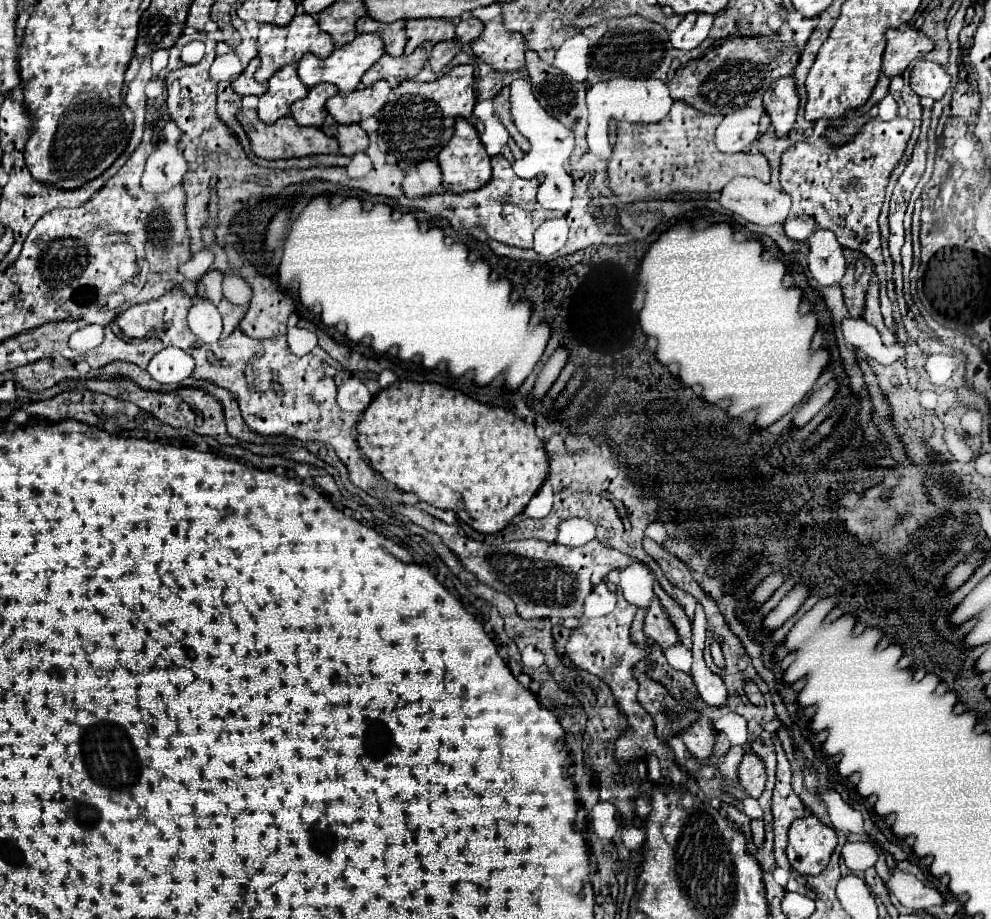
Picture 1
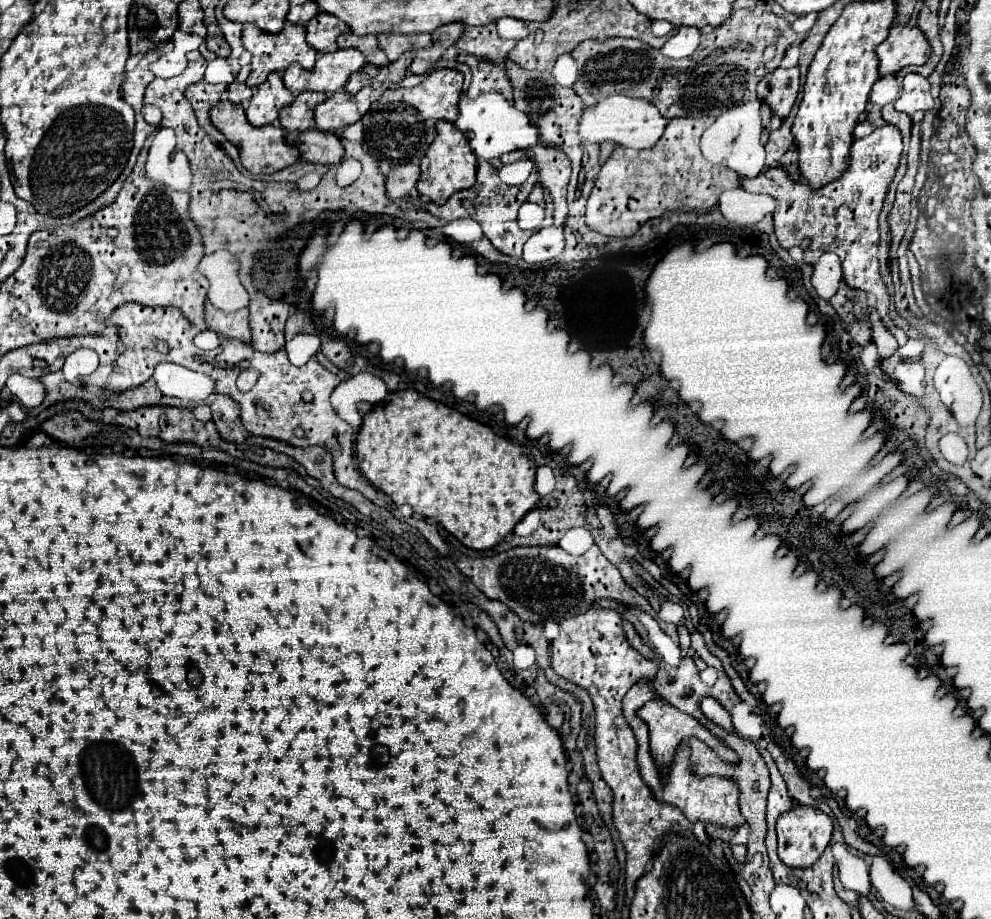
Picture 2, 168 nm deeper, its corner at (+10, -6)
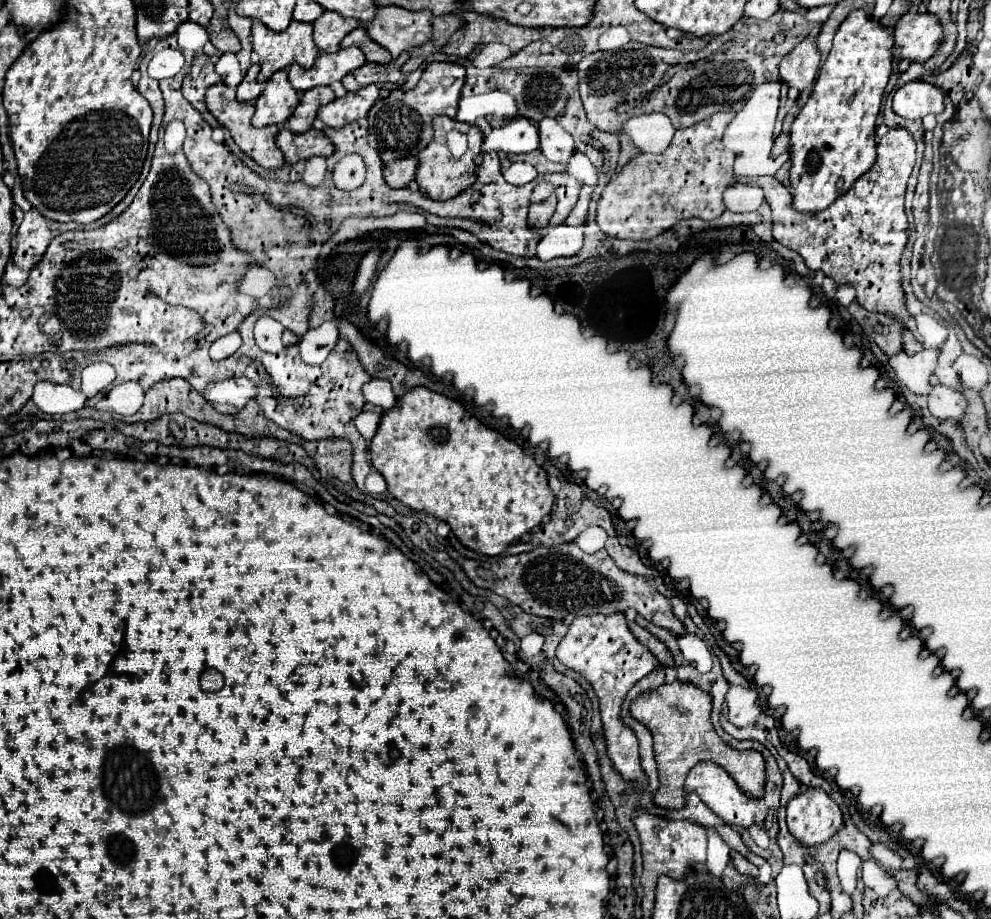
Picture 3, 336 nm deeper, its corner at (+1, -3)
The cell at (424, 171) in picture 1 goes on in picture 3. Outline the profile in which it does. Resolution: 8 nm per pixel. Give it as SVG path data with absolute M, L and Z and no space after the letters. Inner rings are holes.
M405 157L405 159L397 159L389 165L385 165L385 181L389 187L393 189L401 189L401 187L409 187L409 183L415 179L415 171L417 171L419 161L415 157Z

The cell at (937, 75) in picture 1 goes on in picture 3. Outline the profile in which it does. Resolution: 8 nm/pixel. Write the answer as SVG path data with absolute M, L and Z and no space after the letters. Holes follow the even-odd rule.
M909 81L899 87L893 95L893 111L905 119L923 119L925 115L941 113L943 111L943 91L927 81Z

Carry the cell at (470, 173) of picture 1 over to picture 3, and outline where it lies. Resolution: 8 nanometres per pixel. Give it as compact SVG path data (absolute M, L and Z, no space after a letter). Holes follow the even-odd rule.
M435 117L433 119L433 127L435 127L435 137L433 141L419 153L419 169L417 169L417 183L419 187L427 193L427 197L435 199L435 201L447 201L457 197L463 189L471 187L477 179L475 171L477 171L477 163L475 157L481 153L481 143L483 143L483 133L479 127L459 122L449 117ZM457 130L466 136L469 133L469 144L467 153L461 159L455 159L449 149L447 149L447 133Z

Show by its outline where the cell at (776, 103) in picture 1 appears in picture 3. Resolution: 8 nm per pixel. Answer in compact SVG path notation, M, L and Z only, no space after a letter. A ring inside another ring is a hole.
M801 41L793 51L789 51L779 65L779 79L787 87L805 91L813 85L819 69L819 49L813 41Z

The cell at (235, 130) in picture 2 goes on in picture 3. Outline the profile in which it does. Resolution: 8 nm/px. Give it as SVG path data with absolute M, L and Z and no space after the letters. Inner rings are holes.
M223 83L213 85L213 87L207 89L205 103L207 103L207 109L213 113L213 117L215 117L223 127L229 129L233 141L239 145L239 149L241 149L245 155L249 155L255 163L259 163L259 165L265 167L265 169L283 167L285 157L283 157L281 149L279 149L277 143L275 143L275 137L277 137L277 131L279 131L279 129L273 127L273 125L263 127L263 129L253 127L253 125L251 125L251 117L253 117L253 113L255 113L253 103L239 103L239 101L235 99L235 91L229 89L229 87L223 85Z

